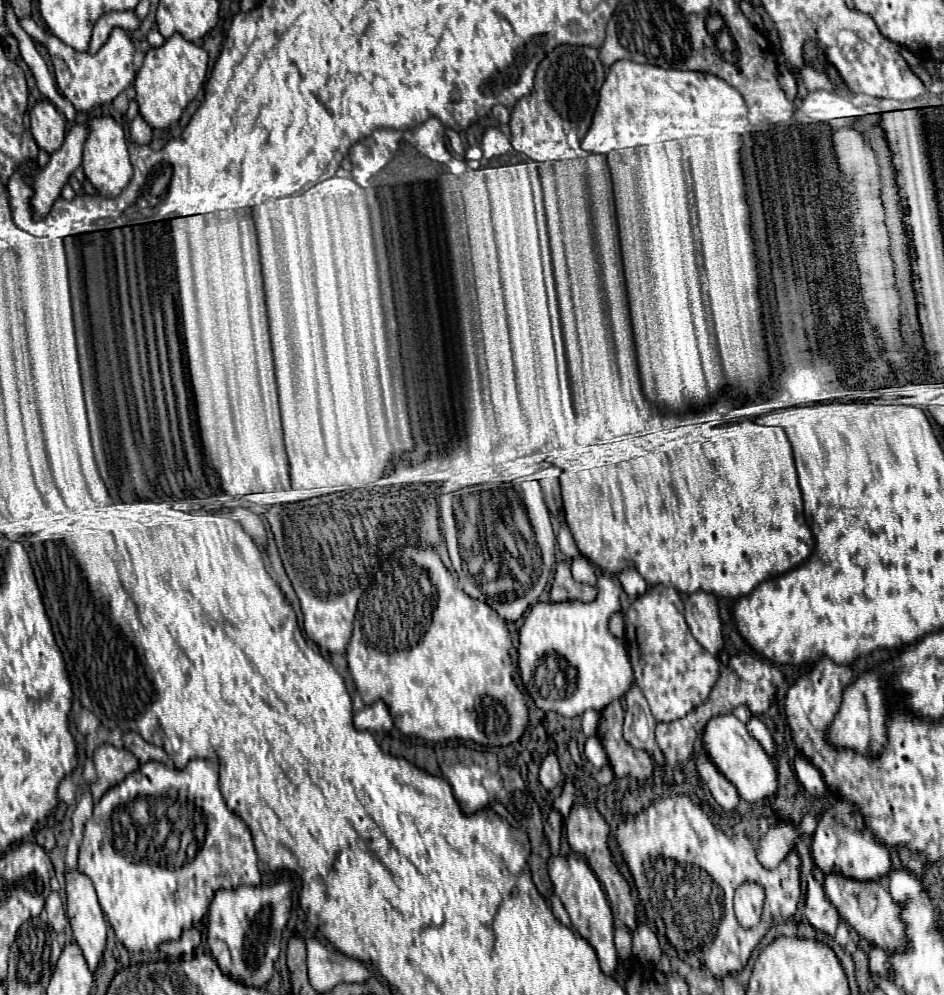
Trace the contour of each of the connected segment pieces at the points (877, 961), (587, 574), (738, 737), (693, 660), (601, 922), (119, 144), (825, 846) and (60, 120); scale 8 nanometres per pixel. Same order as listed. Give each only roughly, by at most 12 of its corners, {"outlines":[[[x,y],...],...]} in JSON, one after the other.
{"outlines":[[[872,945],[866,951],[870,971],[890,979],[886,955]],[[586,557],[572,561],[572,575],[580,583],[596,585],[594,565]],[[734,715],[708,721],[702,745],[748,801],[776,795],[778,773]],[[674,587],[630,605],[624,639],[657,722],[704,705],[718,657]],[[550,857],[554,893],[600,969],[618,965],[610,903],[586,859]],[[112,117],[88,123],[82,167],[100,197],[132,179],[124,129]],[[842,799],[824,811],[812,857],[824,873],[878,881],[890,851]],[[50,101],[30,111],[38,147],[52,155],[64,143],[66,119]]]}

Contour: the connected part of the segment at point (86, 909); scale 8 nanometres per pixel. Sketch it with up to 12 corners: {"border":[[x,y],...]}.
{"border":[[66,873],[66,913],[90,971],[106,949],[94,885]]}

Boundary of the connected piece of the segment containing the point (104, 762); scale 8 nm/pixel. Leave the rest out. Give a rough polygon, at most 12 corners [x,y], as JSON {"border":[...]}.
{"border":[[102,745],[94,753],[94,801],[140,767],[128,749]]}

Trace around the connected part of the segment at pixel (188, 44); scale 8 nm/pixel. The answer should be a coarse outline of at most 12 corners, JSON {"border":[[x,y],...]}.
{"border":[[174,33],[136,73],[140,115],[178,121],[206,79],[208,53]]}

